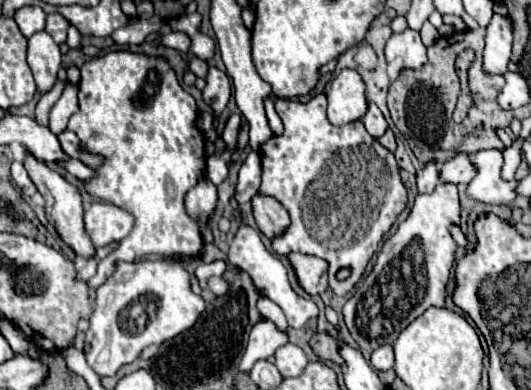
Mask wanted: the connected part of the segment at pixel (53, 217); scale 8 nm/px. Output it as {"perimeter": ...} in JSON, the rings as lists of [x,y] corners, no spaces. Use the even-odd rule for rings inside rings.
{"perimeter":[[[26,152],[26,160],[24,160],[24,168],[28,172],[28,176],[32,178],[32,182],[36,184],[38,192],[44,196],[46,200],[46,218],[48,222],[56,228],[56,232],[60,234],[60,238],[76,252],[82,256],[92,256],[94,254],[94,246],[90,242],[90,236],[84,230],[84,220],[82,220],[82,198],[80,192],[74,184],[70,184],[64,176],[60,176],[56,170],[52,170],[50,166],[46,166],[42,160],[36,160],[32,154]]]}

